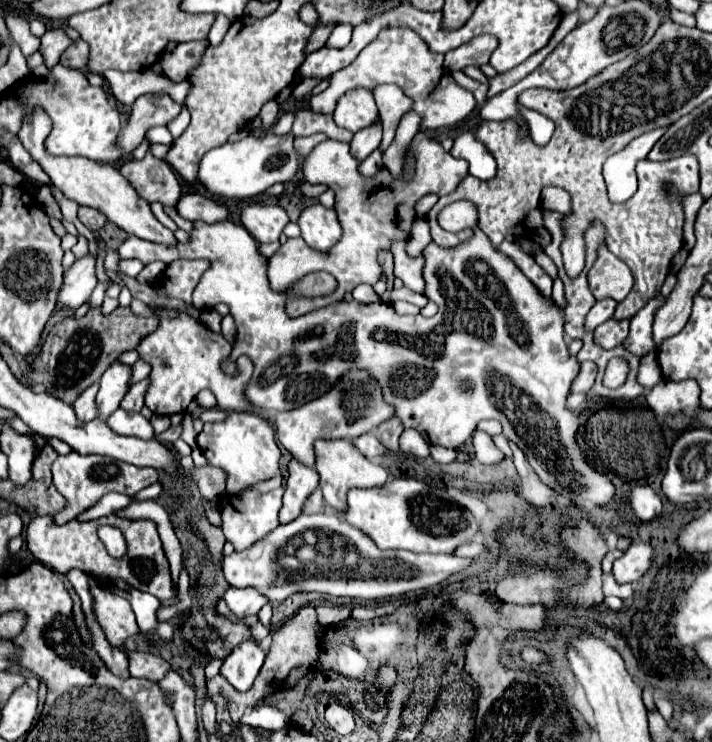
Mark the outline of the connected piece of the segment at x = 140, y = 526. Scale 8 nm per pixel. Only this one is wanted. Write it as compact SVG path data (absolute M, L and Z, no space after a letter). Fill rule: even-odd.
M34 516L26 528L26 544L38 562L42 562L44 566L52 568L58 574L66 576L66 570L80 568L88 576L100 578L100 582L104 584L114 580L128 581L132 588L150 592L160 601L174 596L174 584L170 578L168 560L164 556L162 542L158 538L156 524L152 520L128 520L120 516L106 516L90 522L70 520L60 526L54 522L52 516ZM104 524L122 530L126 540L126 554L122 558L112 558L104 542L98 538L98 528Z

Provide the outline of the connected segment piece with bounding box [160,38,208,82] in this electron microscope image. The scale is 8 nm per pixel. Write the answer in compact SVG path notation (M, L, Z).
M208 38L200 42L182 42L176 46L174 52L168 52L162 56L162 72L172 82L182 82L188 78L188 74L200 64L200 58L204 50L208 48Z

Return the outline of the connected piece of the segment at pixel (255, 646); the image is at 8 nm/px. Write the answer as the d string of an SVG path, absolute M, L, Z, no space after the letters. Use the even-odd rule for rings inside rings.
M246 640L232 650L220 668L224 676L238 692L250 690L254 678L258 676L266 658L266 650L256 640Z

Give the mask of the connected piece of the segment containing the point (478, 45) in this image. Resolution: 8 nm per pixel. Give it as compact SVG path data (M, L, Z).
M476 36L470 42L458 46L456 50L450 50L444 58L444 68L448 72L462 70L466 66L482 66L488 64L492 50L496 50L498 40L492 36Z

